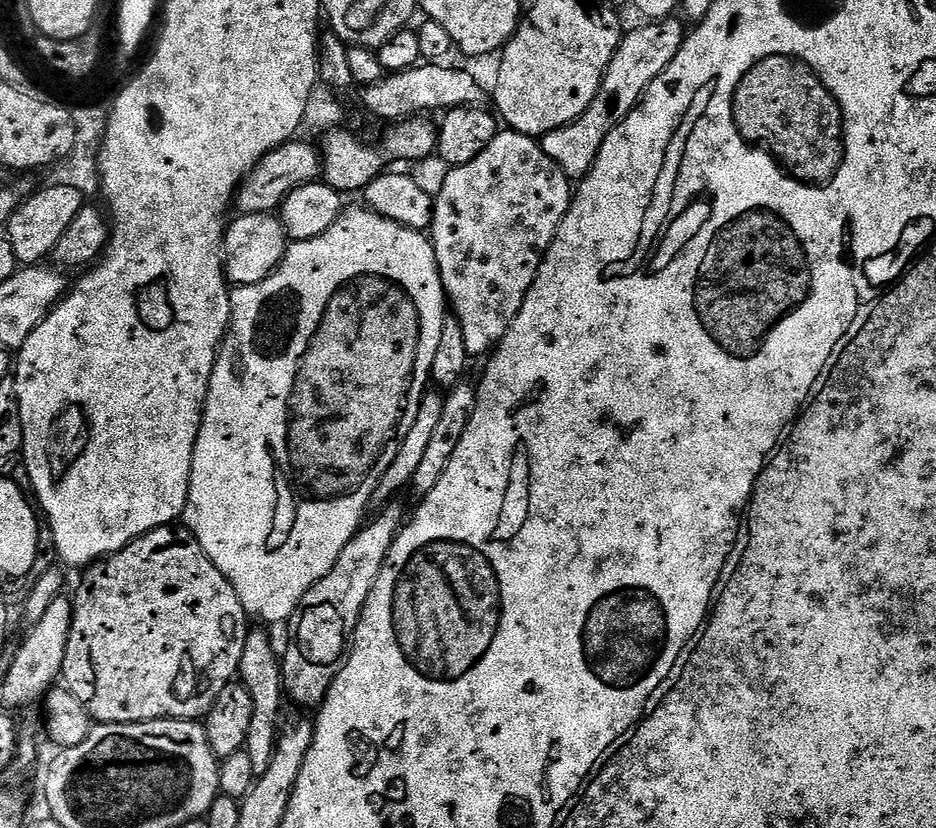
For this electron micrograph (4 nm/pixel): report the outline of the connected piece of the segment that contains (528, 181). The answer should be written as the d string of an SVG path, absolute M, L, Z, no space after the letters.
M511 130L497 131L494 142L490 142L490 146L486 146L486 150L482 150L482 154L478 154L478 158L465 164L449 167L447 171L444 181L440 184L440 193L437 191L434 196L434 218L430 229L430 239L434 246L444 294L450 305L451 315L455 316L456 321L462 326L462 335L466 341L468 355L472 358L484 355L487 357L504 339L514 318L518 318L518 310L522 310L522 302L526 298L534 278L540 273L540 264L544 260L544 255L548 253L548 248L558 234L558 226L563 222L564 215L568 213L568 207L572 205L574 188L573 185L568 185L571 184L569 176L552 161L550 154L546 154L543 143L539 139Z

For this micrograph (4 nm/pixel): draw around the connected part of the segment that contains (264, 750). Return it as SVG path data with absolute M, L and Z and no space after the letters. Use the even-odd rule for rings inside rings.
M249 631L246 646L242 650L242 662L238 673L239 683L250 694L254 706L254 718L250 718L250 734L246 738L242 751L250 754L250 763L254 774L260 777L266 774L266 769L274 758L276 738L282 727L280 720L280 703L285 703L286 693L282 679L282 660L278 648L272 645L272 640L264 632Z

